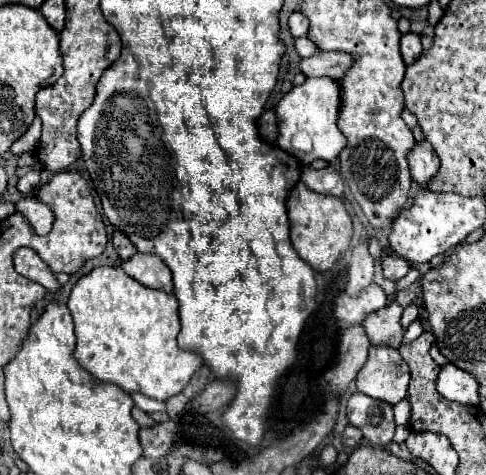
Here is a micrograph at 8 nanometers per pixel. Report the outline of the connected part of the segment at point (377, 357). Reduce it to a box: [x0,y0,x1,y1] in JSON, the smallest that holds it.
[357,346,409,404]

